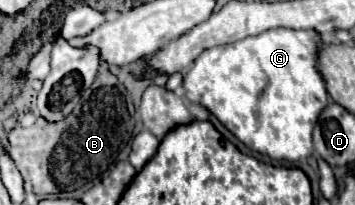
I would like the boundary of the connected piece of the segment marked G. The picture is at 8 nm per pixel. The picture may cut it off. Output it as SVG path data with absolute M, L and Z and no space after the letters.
M273 28L257 36L247 36L231 44L209 48L185 74L183 86L187 90L187 100L209 108L209 112L213 112L229 132L233 132L247 148L257 150L259 154L291 162L309 158L313 152L311 132L319 120L321 110L329 104L325 80L317 70L319 44L321 36L315 30Z

